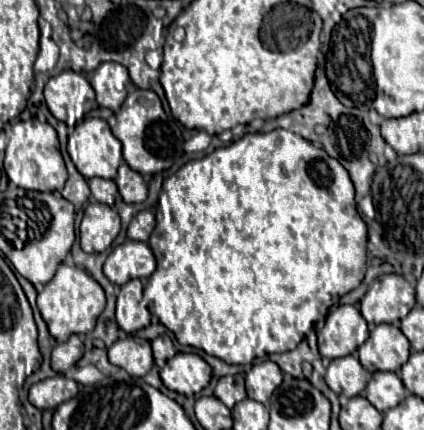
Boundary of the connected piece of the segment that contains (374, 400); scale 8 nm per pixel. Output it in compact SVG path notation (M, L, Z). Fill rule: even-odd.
M373 373L367 383L365 397L377 411L385 413L397 407L407 397L407 391L395 373Z

